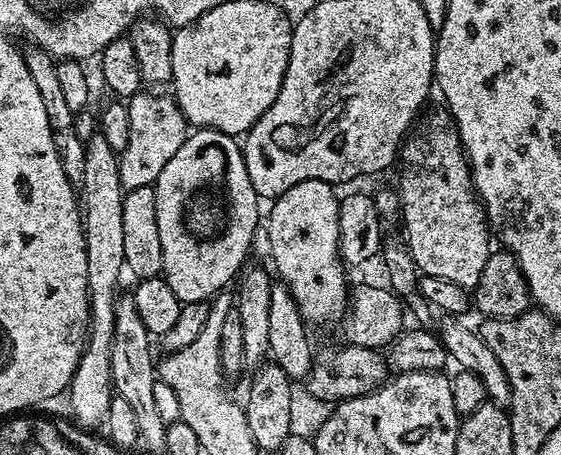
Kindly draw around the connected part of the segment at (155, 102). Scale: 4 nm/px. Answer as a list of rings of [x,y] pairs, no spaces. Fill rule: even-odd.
[[[143,89],[131,96],[126,104],[129,115],[128,145],[119,156],[119,172],[124,192],[150,187],[165,169],[169,157],[181,149],[189,134],[189,124],[170,94],[154,95],[154,90]]]

